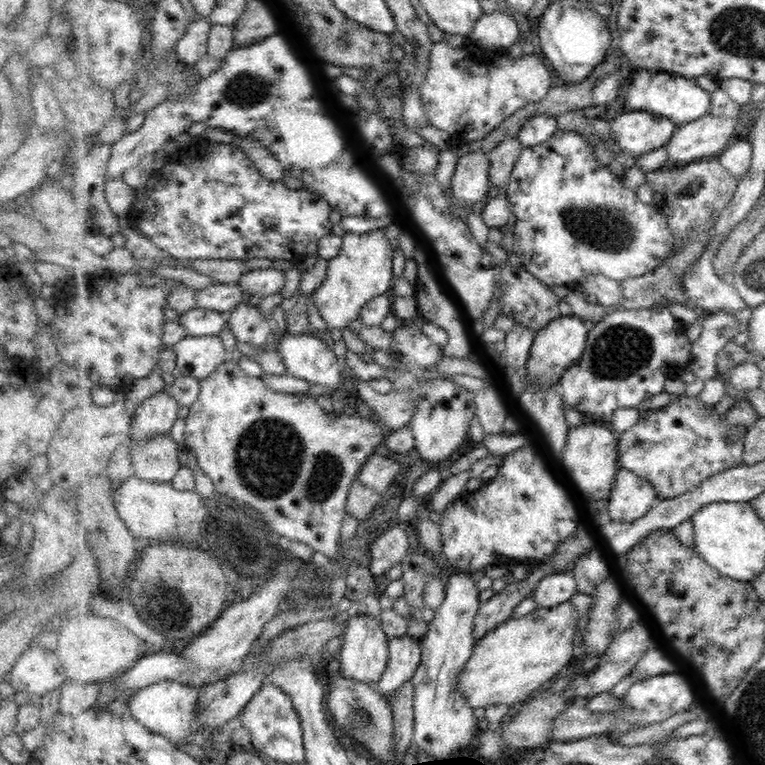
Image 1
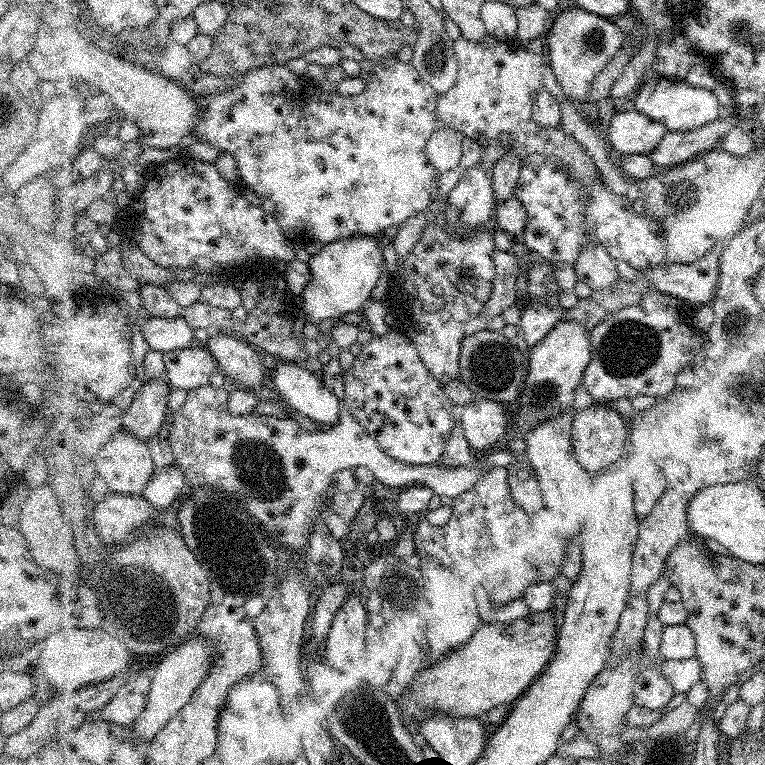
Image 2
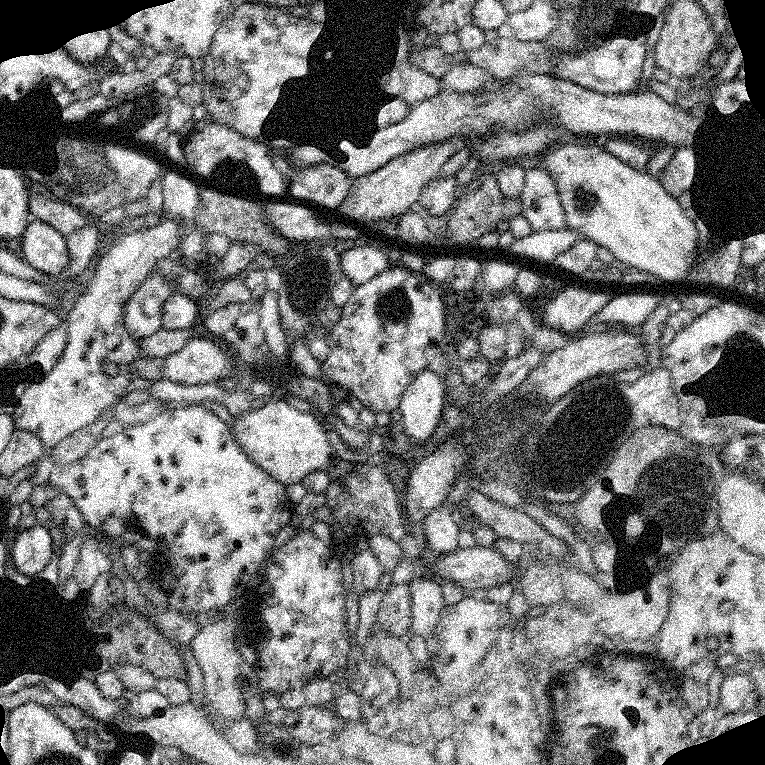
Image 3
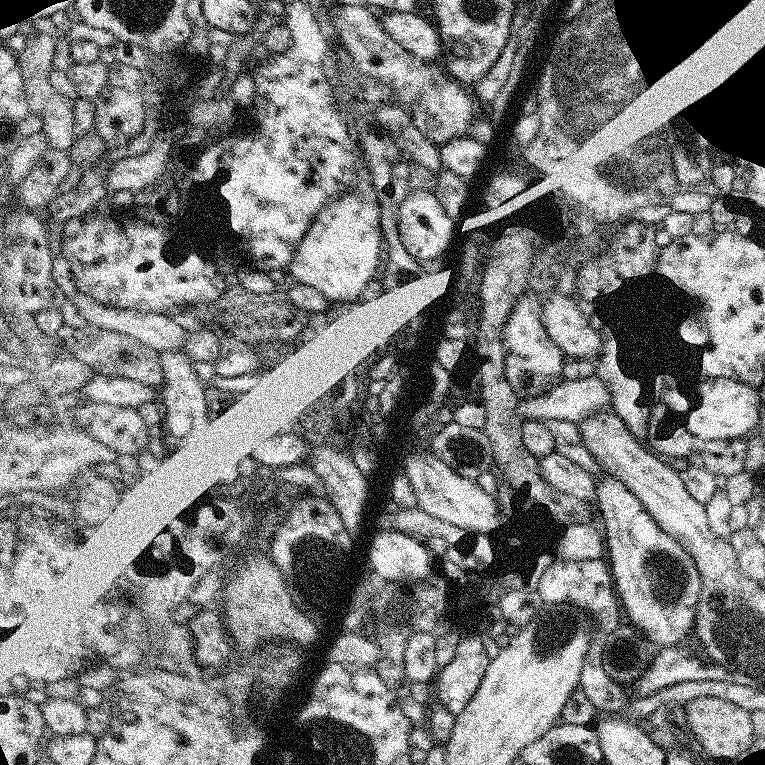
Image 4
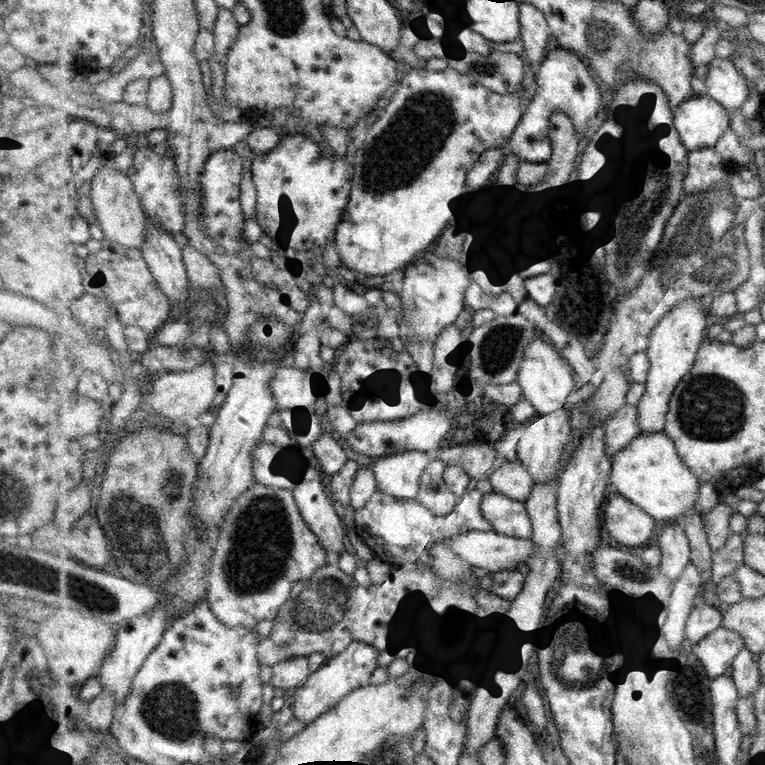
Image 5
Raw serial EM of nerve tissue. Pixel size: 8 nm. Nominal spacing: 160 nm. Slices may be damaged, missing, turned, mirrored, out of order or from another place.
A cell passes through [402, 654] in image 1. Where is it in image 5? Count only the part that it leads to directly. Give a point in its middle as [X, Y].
[353, 669]

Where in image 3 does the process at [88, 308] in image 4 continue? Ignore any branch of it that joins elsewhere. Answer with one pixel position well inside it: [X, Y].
[368, 571]

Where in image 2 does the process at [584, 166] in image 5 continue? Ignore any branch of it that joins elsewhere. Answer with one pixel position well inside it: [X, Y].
[633, 134]

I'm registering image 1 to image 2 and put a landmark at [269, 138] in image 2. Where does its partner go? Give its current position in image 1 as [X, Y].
[304, 113]

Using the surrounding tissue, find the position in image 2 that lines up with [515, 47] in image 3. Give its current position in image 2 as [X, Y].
[646, 650]

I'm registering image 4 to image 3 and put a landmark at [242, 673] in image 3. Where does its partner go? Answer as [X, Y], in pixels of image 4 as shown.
[90, 204]

